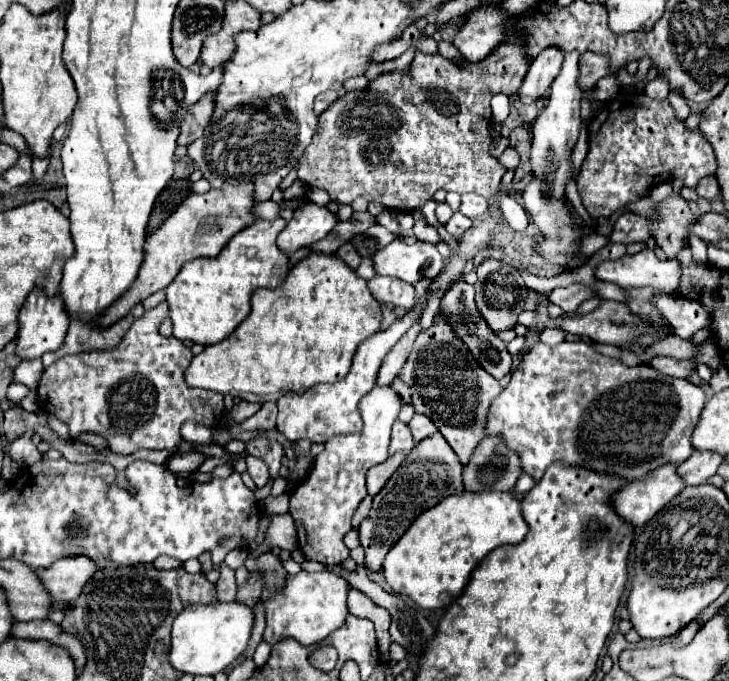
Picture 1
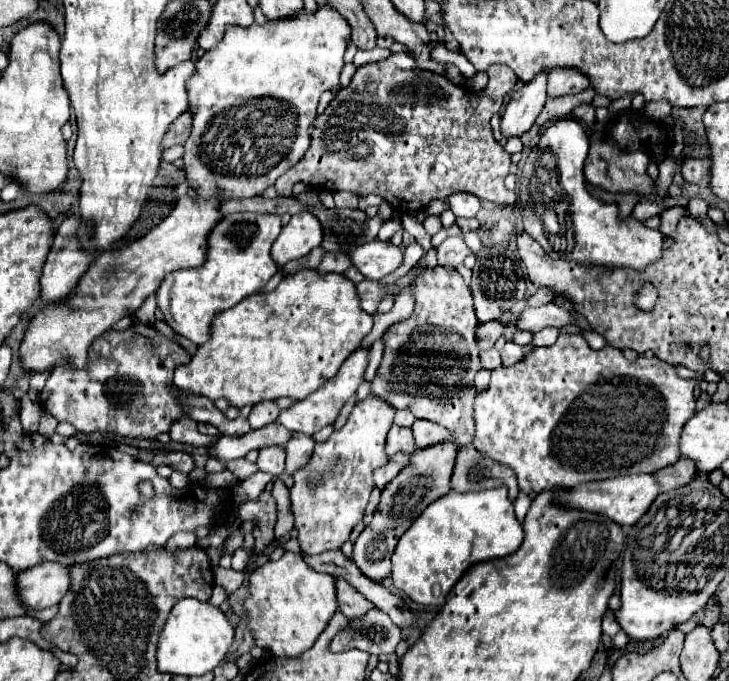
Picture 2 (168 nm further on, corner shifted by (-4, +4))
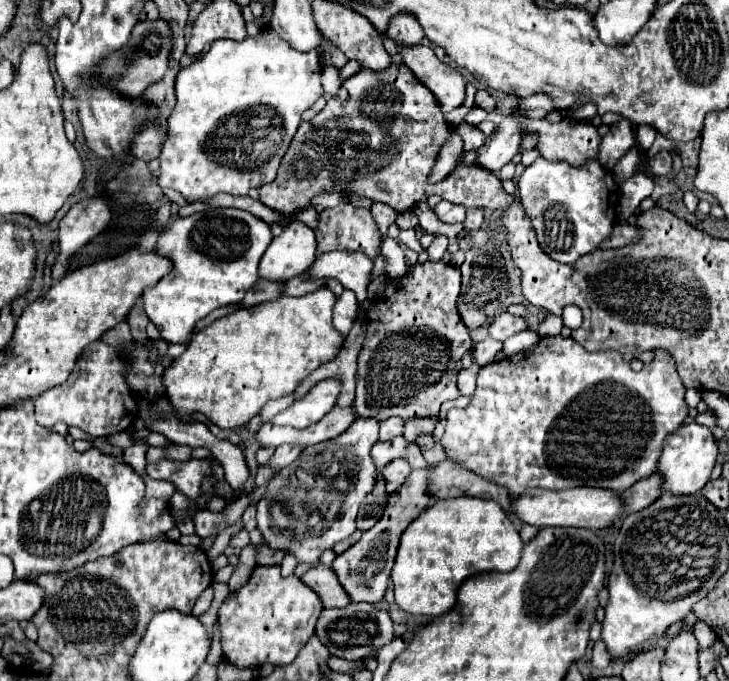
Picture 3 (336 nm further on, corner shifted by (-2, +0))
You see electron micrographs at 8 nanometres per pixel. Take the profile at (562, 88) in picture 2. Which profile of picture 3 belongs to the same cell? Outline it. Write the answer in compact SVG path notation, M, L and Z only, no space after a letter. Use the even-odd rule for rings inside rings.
M532 94L532 98L522 98L518 104L518 110L528 116L528 118L546 118L546 114L550 114L552 110L556 110L552 106L552 102L548 102L548 98L544 98L544 94Z

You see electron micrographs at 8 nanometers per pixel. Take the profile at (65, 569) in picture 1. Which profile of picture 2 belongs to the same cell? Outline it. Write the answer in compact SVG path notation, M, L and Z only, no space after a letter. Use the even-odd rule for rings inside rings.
M42 562L30 570L24 570L16 576L16 586L18 586L18 600L28 612L42 610L48 606L54 606L60 602L62 594L66 594L70 586L70 576L66 566L58 566L58 562Z

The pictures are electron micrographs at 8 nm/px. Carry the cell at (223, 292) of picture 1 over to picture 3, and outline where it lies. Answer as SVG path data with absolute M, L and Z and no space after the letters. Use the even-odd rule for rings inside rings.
M210 208L188 218L178 218L158 240L156 250L172 258L174 270L154 288L144 292L146 316L170 344L190 344L194 326L212 310L238 304L260 280L258 262L272 242L270 224L244 210Z

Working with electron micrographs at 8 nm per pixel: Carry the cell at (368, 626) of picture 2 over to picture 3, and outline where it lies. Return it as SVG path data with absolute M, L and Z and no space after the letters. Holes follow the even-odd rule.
M352 602L346 608L334 608L324 610L316 624L316 634L320 640L328 646L328 650L344 660L364 660L368 654L378 652L382 646L390 644L394 640L392 620L386 610L382 610L376 604L366 602Z

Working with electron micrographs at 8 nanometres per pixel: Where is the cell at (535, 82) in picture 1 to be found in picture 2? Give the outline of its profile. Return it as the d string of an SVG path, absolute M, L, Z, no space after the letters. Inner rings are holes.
M538 74L538 78L534 78L534 82L528 82L526 86L520 84L508 96L508 104L500 122L502 136L508 140L526 134L526 130L532 128L538 114L542 112L546 98L546 74Z

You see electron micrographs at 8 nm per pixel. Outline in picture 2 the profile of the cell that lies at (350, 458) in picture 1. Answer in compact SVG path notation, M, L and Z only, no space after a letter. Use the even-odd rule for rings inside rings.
M368 396L366 400L358 402L348 422L340 430L334 430L324 444L316 444L314 454L310 462L306 464L306 468L294 474L294 488L290 488L290 508L294 514L294 528L298 530L300 548L304 548L308 554L320 554L326 550L340 548L348 540L352 528L362 520L364 508L368 504L368 496L374 488L372 472L388 462L384 446L386 446L386 434L394 420L394 412L396 410L392 406L386 406L386 402L378 402L378 398ZM324 482L330 482L332 486L318 488L318 484L324 484Z

